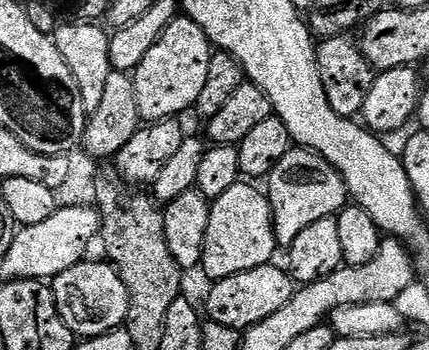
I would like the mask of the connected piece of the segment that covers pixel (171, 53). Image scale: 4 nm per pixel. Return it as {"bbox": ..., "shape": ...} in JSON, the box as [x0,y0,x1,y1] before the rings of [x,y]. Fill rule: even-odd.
{"bbox":[132,16,212,123],"shape":[[[179,16],[173,18],[164,28],[162,38],[152,48],[148,48],[148,56],[140,60],[140,64],[132,72],[136,79],[136,108],[138,117],[143,123],[159,122],[165,118],[178,118],[185,110],[189,111],[196,104],[196,100],[208,84],[208,64],[212,53],[212,43],[206,38],[206,33],[191,18]]]}

